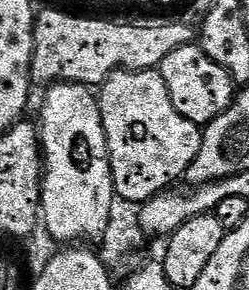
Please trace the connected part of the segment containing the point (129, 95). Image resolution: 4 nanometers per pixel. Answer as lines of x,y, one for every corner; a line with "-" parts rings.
158,70
114,71
101,85
98,97
101,117
105,125
105,137
109,145
116,196
122,202
124,199
127,203
142,205
148,203
153,196
174,188
186,176
189,165
193,165
201,149
203,133
196,123
177,113
177,108
169,97
169,89
165,87
165,81
159,76

